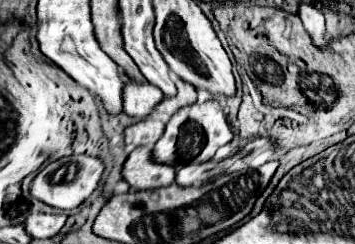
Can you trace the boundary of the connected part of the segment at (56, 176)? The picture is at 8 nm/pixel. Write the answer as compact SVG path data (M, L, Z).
M71 155L57 161L47 161L31 181L31 195L55 209L67 211L79 207L97 187L103 173L103 163L97 157L89 155Z

